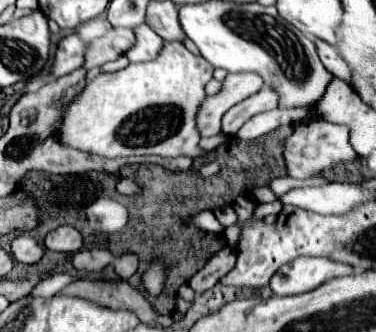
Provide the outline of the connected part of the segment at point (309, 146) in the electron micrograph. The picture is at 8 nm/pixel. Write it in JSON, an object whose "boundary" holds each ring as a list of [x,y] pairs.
{"boundary":[[[321,118],[299,122],[295,126],[295,132],[287,138],[287,146],[285,146],[285,162],[287,162],[289,176],[301,178],[301,180],[315,176],[315,174],[319,174],[325,168],[331,168],[335,164],[351,162],[355,158],[357,158],[357,154],[349,142],[349,128],[325,122]]]}

